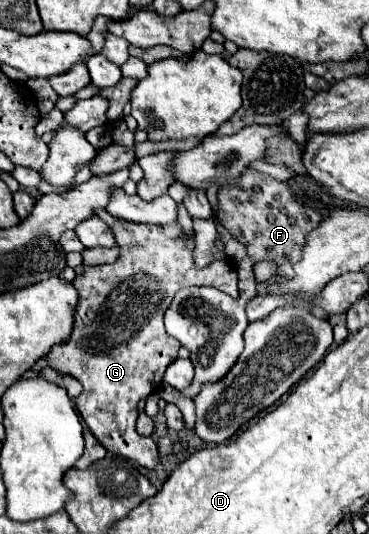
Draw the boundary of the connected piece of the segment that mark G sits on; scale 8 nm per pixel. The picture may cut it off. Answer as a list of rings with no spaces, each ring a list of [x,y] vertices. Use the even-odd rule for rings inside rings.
[[[96,210],[96,216],[114,228],[120,258],[114,264],[86,268],[82,276],[76,276],[74,286],[80,300],[72,336],[66,344],[54,346],[46,358],[52,368],[74,376],[84,386],[76,408],[100,444],[108,452],[152,470],[158,464],[158,448],[152,438],[136,432],[138,402],[158,390],[164,370],[180,350],[178,340],[166,334],[162,316],[184,286],[214,286],[238,298],[238,274],[224,254],[220,236],[216,238],[216,258],[206,268],[198,268],[192,260],[194,238],[186,236],[178,222],[172,226],[120,222],[106,210]]]

